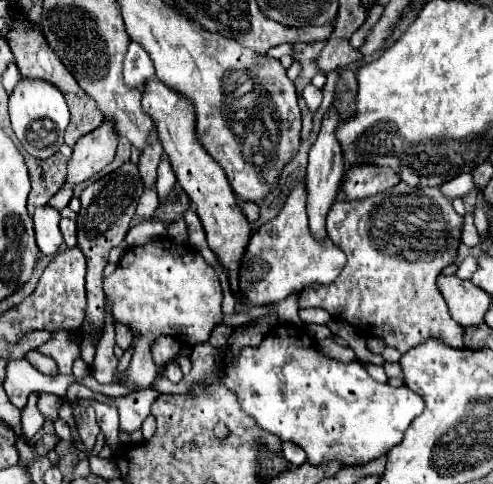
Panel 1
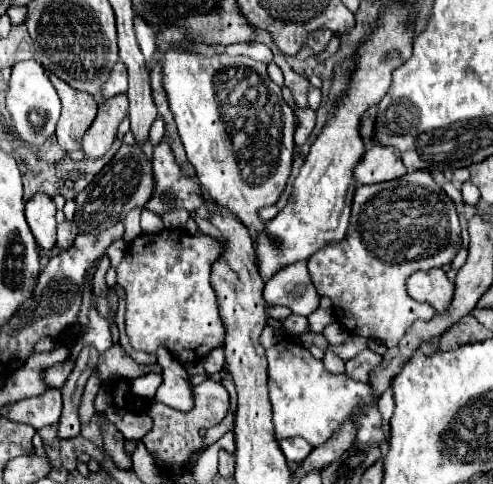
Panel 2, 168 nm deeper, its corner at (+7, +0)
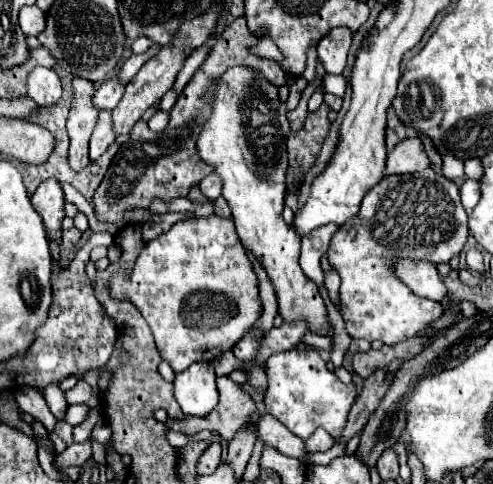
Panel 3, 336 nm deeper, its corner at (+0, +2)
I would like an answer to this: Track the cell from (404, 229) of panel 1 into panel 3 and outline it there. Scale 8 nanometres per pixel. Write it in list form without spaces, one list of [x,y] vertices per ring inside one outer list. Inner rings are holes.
[[[426,168],[416,174],[384,176],[362,200],[352,224],[344,224],[330,240],[328,262],[342,278],[340,302],[346,330],[352,338],[398,344],[442,314],[442,304],[418,298],[396,276],[394,262],[400,258],[450,262],[468,240],[468,218],[460,202],[458,186],[442,174]]]

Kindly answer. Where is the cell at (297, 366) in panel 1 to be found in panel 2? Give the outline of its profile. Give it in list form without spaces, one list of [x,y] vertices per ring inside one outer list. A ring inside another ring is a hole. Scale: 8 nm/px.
[[[291,338],[279,340],[277,346],[267,350],[269,360],[269,400],[273,406],[273,424],[275,436],[293,438],[301,436],[311,446],[321,446],[331,438],[331,434],[353,416],[361,406],[367,406],[367,412],[359,416],[357,442],[377,442],[383,444],[381,414],[377,404],[371,404],[371,386],[357,382],[345,374],[331,374],[325,370],[323,362],[313,358],[311,352]]]

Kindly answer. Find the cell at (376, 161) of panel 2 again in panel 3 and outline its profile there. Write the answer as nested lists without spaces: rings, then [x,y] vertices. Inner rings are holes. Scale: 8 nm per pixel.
[[[418,136],[404,138],[394,146],[394,150],[388,152],[386,158],[386,174],[414,174],[430,166],[428,156],[424,154],[422,140]]]

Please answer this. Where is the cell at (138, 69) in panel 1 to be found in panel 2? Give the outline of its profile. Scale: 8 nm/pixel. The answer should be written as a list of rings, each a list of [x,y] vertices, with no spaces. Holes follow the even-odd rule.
[[[117,62],[115,68],[111,70],[111,76],[107,78],[105,86],[101,88],[101,96],[103,96],[103,100],[109,100],[117,94],[123,94],[125,90],[127,90],[127,70],[125,70],[123,62]]]

